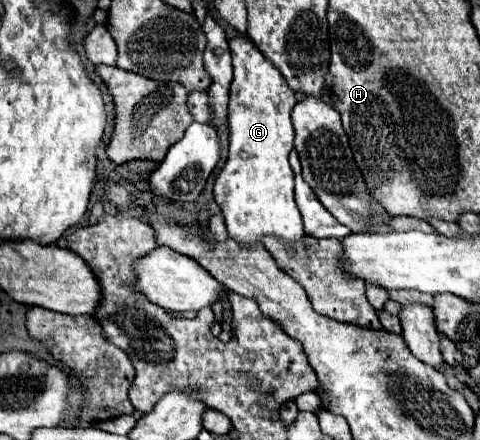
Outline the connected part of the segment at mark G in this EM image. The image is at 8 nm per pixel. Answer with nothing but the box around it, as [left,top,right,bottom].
[214,36,302,246]

